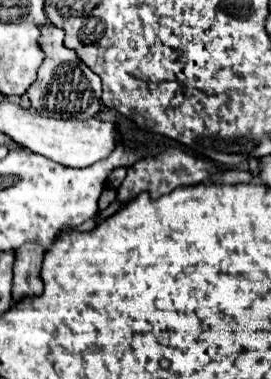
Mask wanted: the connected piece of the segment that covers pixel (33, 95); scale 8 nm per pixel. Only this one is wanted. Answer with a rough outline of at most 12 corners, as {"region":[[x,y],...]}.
{"region":[[41,28],[45,60],[27,88],[41,116],[87,120],[101,108],[101,78],[63,32]]}

